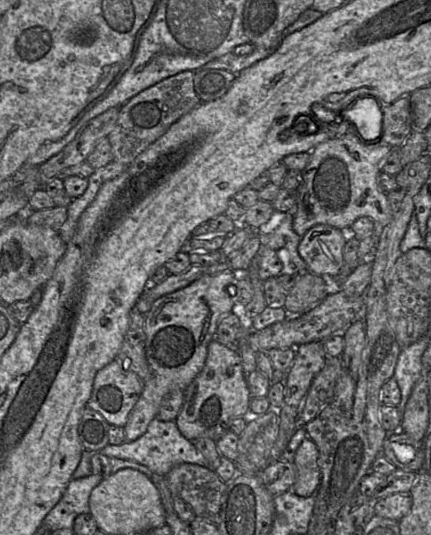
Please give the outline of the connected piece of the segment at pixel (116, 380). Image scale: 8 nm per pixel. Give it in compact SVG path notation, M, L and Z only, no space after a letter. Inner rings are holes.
M115 359L95 375L87 406L100 413L110 426L124 428L143 387L143 380L124 370Z

